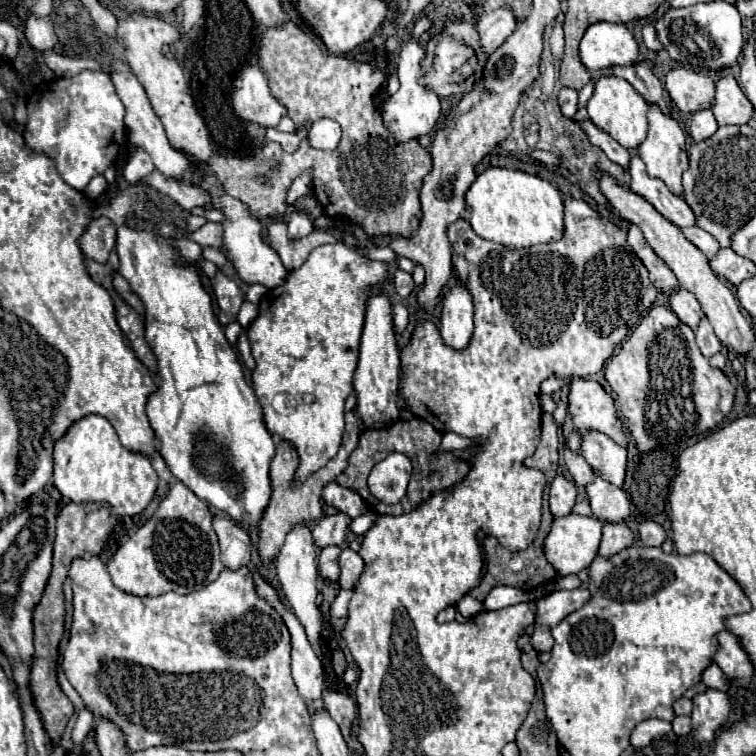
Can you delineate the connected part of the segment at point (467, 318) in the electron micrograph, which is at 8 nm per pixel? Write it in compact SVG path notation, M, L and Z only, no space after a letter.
M457 282L443 298L443 314L439 326L443 342L461 352L469 346L473 336L473 302L471 294Z

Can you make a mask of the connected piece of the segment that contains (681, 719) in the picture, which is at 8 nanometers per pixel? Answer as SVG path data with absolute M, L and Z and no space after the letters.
M675 716L673 720L673 730L679 736L685 736L691 732L691 716Z

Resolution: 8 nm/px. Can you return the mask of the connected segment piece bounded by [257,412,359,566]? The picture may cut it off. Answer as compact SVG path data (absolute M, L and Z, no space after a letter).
M347 412L345 422L347 422L347 426L345 426L345 434L343 434L343 442L341 442L339 454L335 454L335 458L331 458L325 468L321 468L315 474L311 474L307 478L307 482L303 482L297 488L289 486L289 480L293 478L293 472L297 468L297 452L287 442L281 442L277 446L277 454L275 454L275 458L271 462L271 470L269 470L269 476L271 476L271 498L269 498L267 508L261 514L261 520L259 520L257 554L259 554L259 558L261 558L261 562L265 566L279 554L285 536L293 530L295 524L311 524L311 522L315 522L315 520L319 520L323 516L323 502L321 502L323 486L327 482L333 482L347 468L349 454L353 452L353 448L357 446L357 440L359 440L359 424L357 424L355 414Z

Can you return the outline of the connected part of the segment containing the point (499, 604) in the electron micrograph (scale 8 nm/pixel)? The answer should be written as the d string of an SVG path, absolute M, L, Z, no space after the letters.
M497 586L489 592L489 596L485 598L485 608L487 610L499 610L505 606L513 606L519 602L527 602L529 596L527 592L519 590L519 588L511 588L511 586Z

